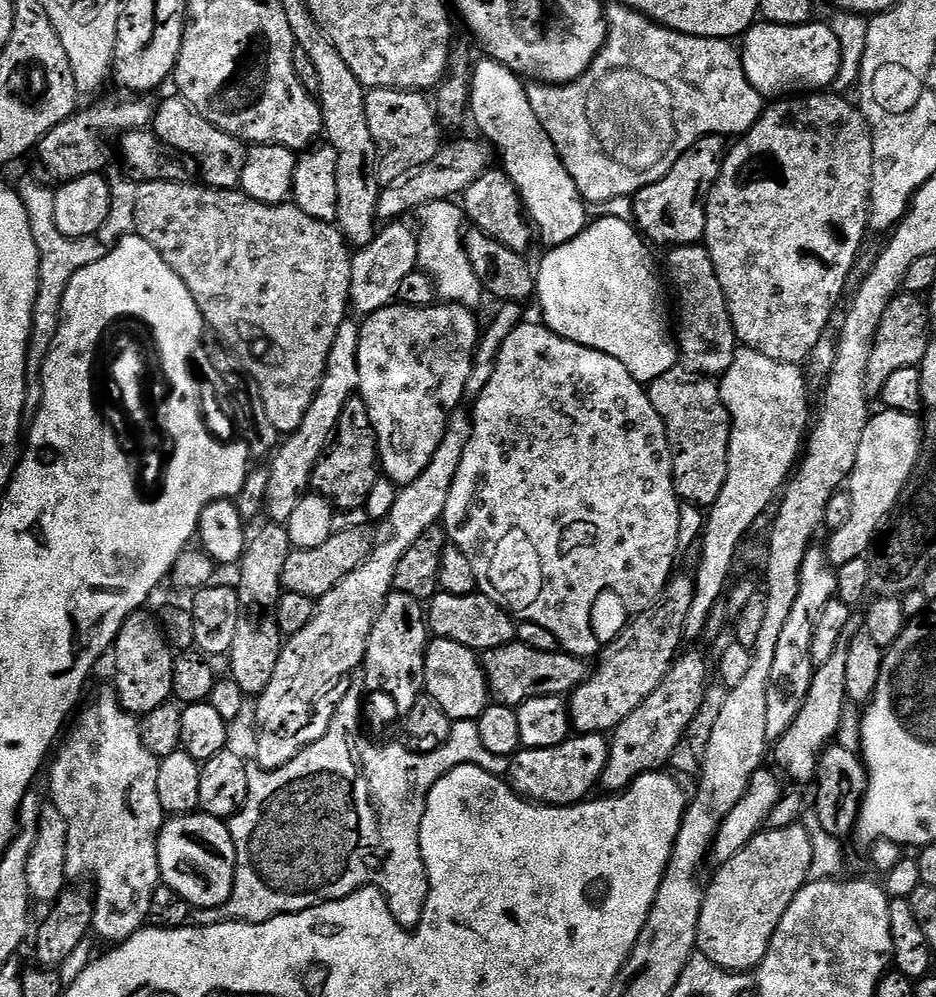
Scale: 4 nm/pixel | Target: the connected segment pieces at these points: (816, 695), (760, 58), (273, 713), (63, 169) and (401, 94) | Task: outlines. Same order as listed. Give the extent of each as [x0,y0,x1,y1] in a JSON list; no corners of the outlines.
[[774,627,853,785],[740,20,841,100],[256,406,473,767],[38,98,157,182],[366,88,442,182]]

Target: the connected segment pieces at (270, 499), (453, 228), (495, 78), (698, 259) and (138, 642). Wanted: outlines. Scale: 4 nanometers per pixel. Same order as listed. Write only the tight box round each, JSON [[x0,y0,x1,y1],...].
[[263,318,360,525],[416,200,484,309],[470,58,589,250],[668,243,738,378],[114,610,176,718]]

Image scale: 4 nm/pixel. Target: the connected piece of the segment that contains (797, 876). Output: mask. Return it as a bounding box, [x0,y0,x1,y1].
[696,823,812,972]

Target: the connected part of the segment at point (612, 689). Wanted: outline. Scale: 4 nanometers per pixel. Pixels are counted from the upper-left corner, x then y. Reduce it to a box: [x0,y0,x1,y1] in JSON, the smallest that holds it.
[570,575,696,733]

